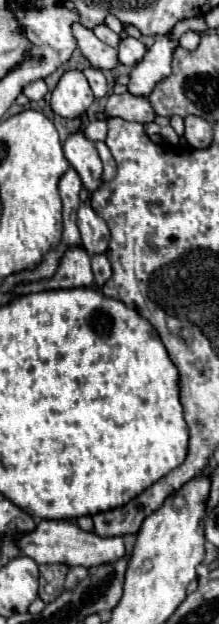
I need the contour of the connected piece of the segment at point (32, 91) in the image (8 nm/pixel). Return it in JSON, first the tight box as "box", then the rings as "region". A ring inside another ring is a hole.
{"box":[23,80,47,100],"region":[[[45,80],[29,82],[29,84],[23,88],[23,94],[25,94],[29,100],[41,100],[41,98],[47,94],[47,84],[45,84]]]}

